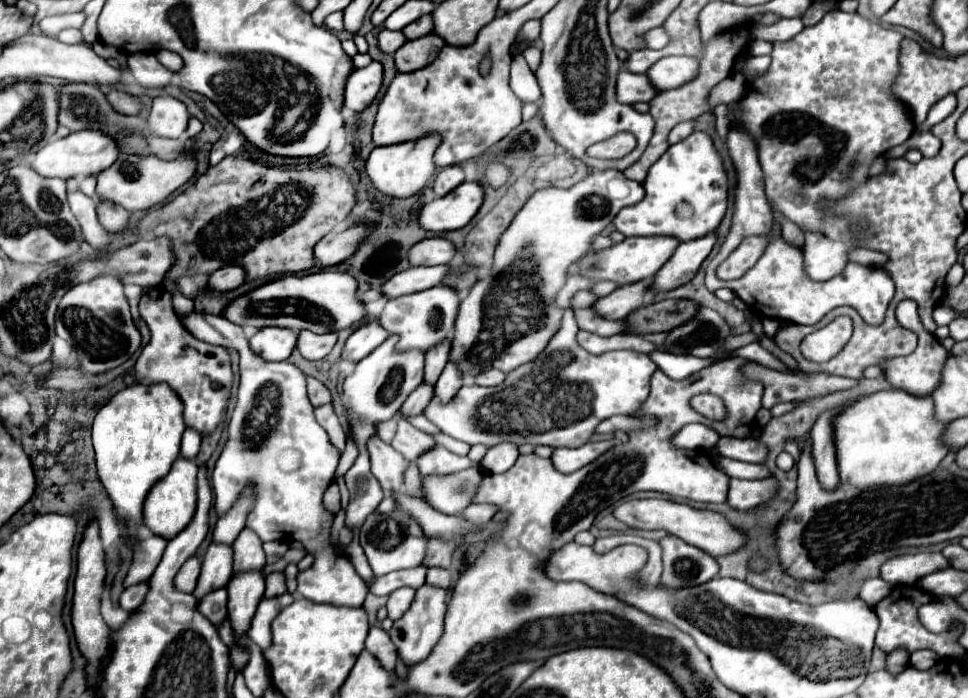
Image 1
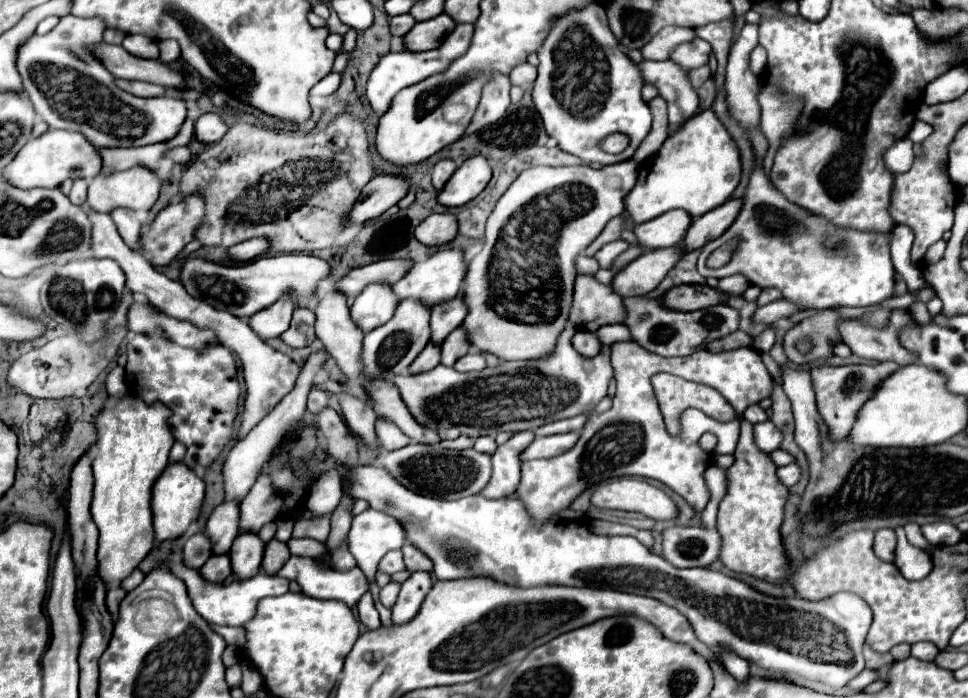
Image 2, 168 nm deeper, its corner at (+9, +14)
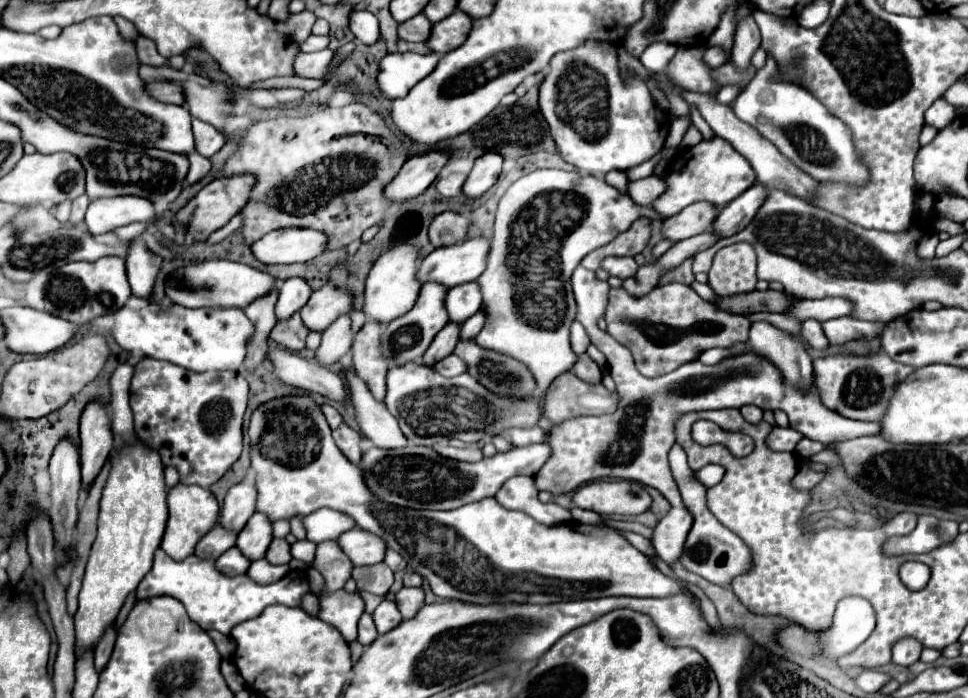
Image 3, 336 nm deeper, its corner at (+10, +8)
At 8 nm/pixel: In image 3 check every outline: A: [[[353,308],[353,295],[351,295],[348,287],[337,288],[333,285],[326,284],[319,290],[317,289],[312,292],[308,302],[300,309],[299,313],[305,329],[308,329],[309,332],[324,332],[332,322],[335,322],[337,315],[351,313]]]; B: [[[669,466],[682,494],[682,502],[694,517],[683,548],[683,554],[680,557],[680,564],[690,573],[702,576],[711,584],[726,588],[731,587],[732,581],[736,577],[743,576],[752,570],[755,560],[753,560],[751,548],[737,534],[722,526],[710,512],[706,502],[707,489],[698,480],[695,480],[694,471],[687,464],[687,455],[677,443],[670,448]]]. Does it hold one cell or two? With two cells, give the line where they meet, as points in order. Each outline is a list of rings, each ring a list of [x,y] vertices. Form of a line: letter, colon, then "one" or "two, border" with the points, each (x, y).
A: one
B: one

